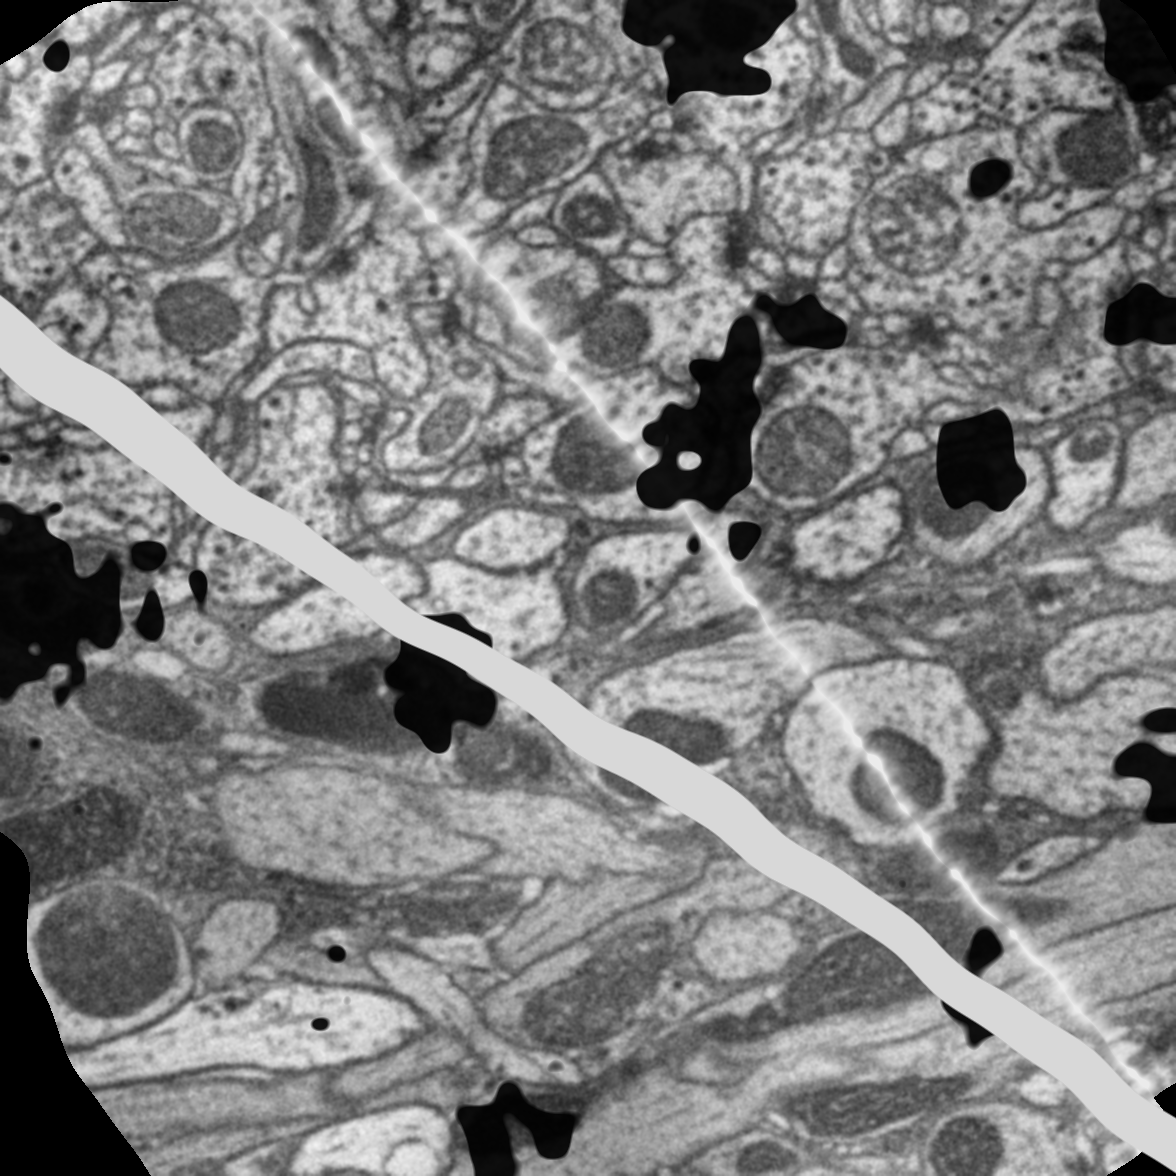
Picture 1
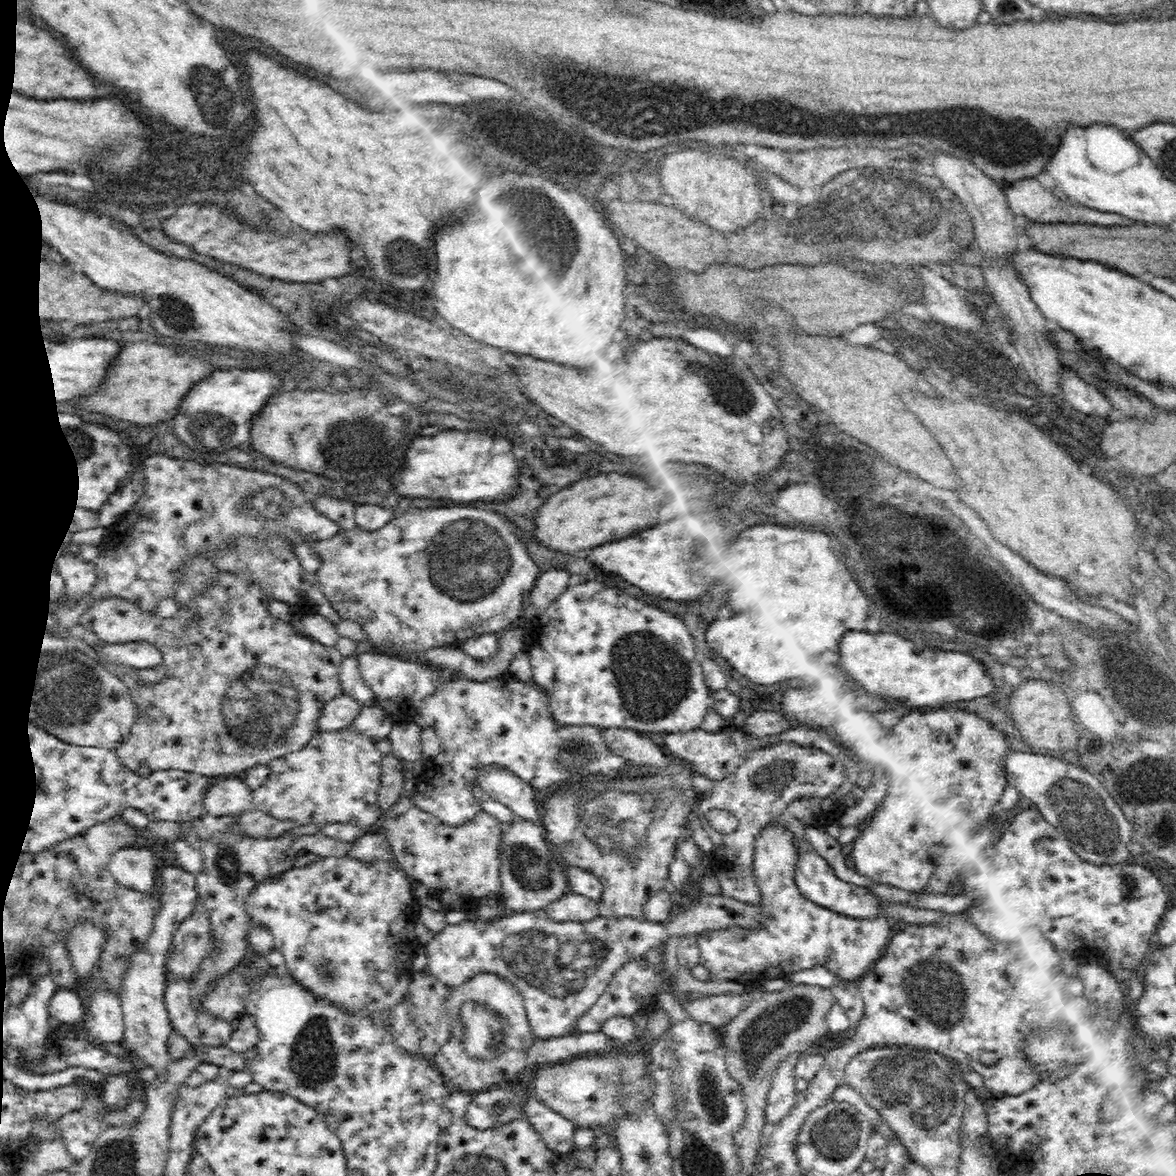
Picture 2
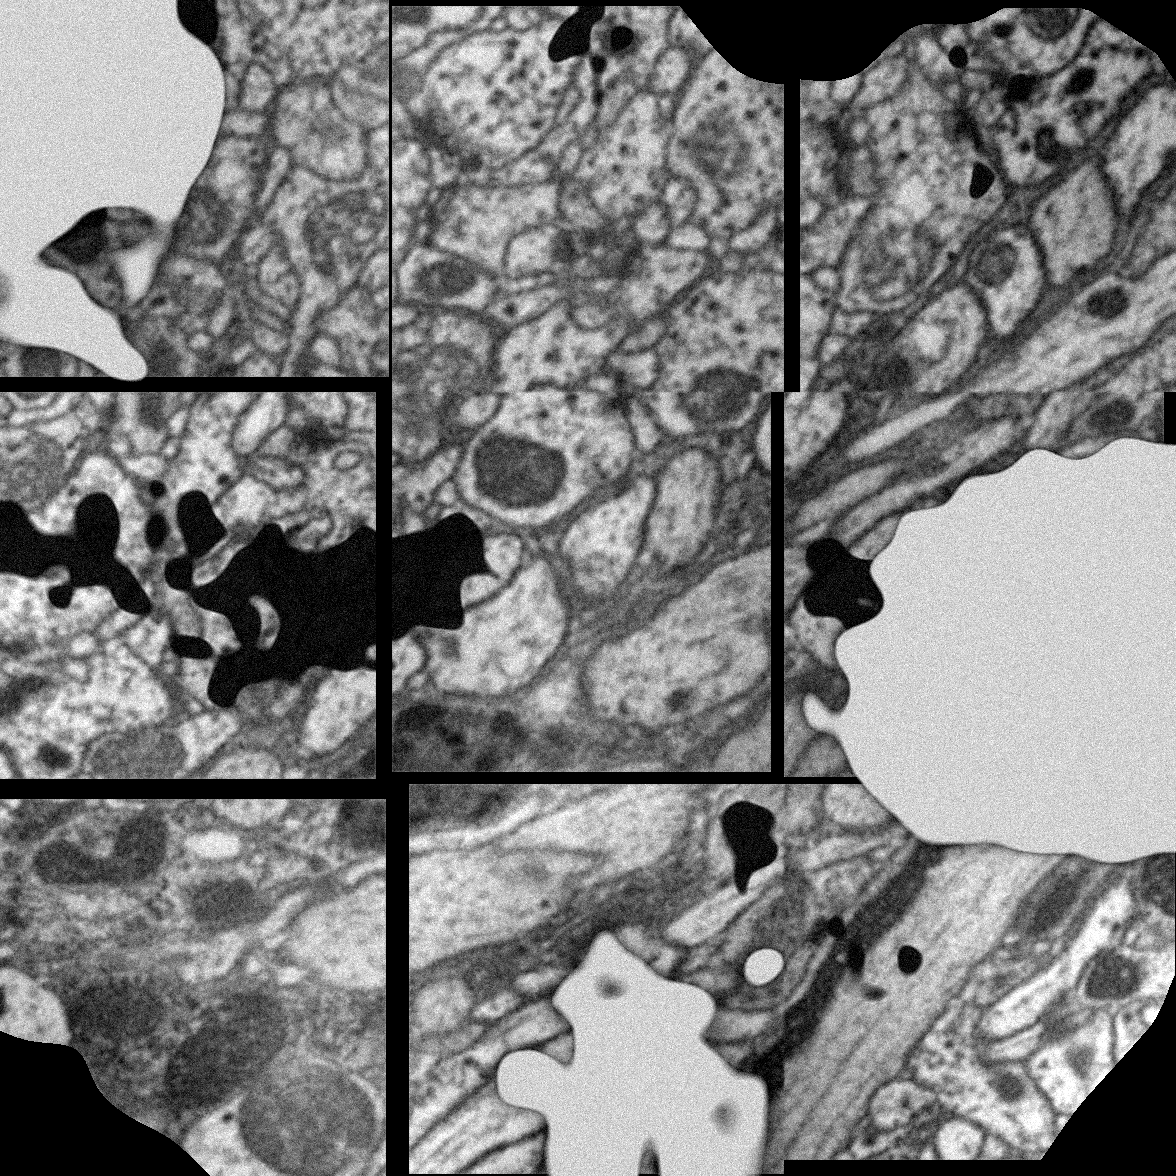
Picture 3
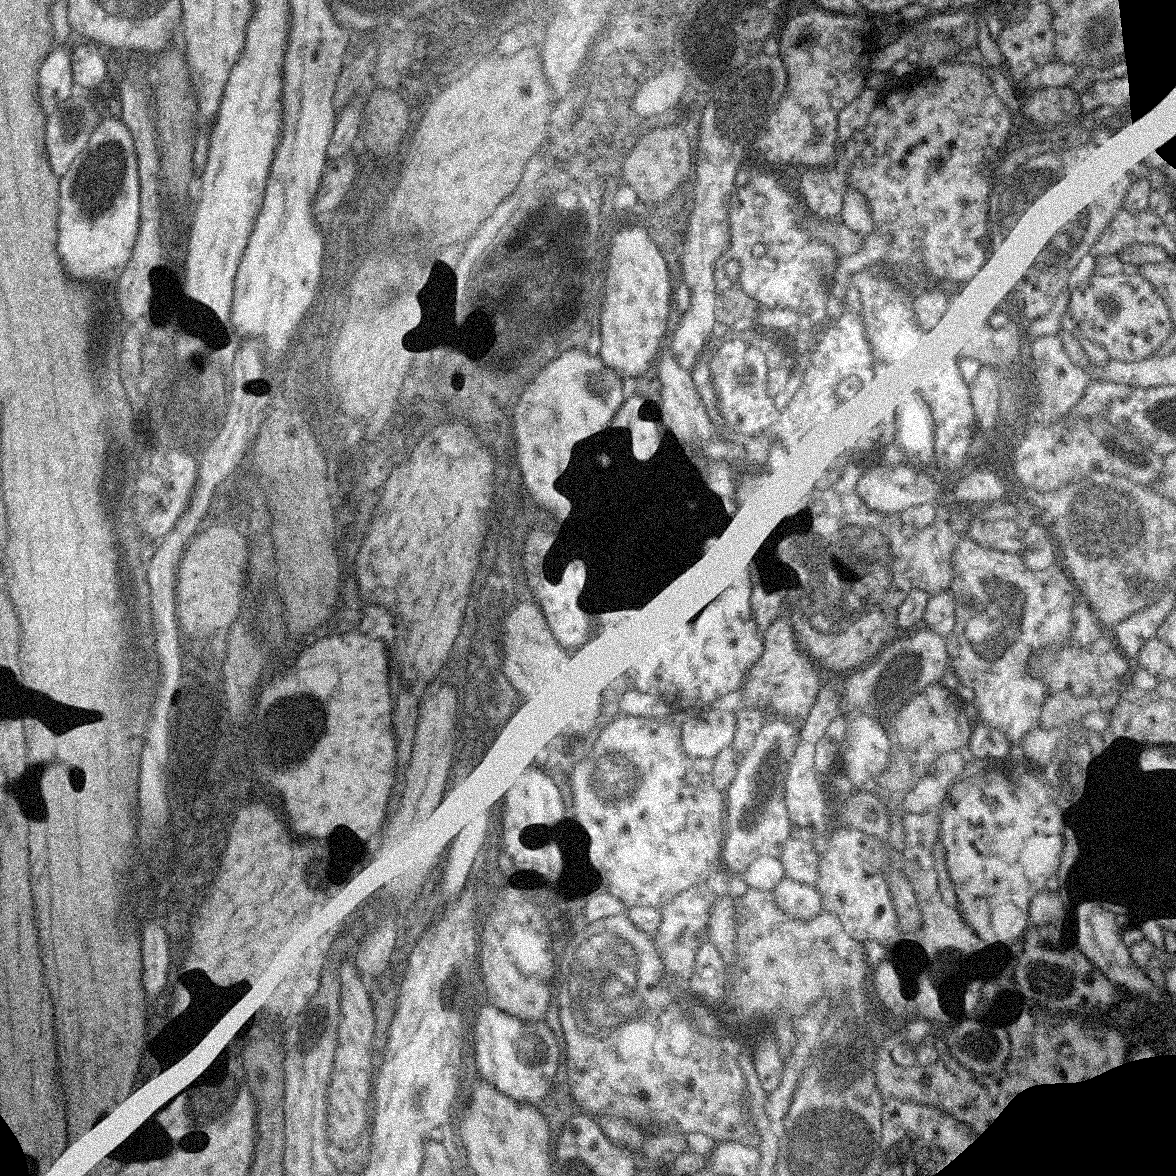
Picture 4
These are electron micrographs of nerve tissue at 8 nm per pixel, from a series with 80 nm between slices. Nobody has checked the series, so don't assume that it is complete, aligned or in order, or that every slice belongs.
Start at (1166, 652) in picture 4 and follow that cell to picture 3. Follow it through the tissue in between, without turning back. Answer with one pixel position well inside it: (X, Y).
(257, 90)

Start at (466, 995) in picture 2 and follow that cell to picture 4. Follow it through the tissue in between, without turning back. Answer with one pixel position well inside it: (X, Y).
(1100, 669)

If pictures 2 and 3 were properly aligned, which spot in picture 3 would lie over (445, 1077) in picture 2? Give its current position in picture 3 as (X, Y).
(307, 75)

